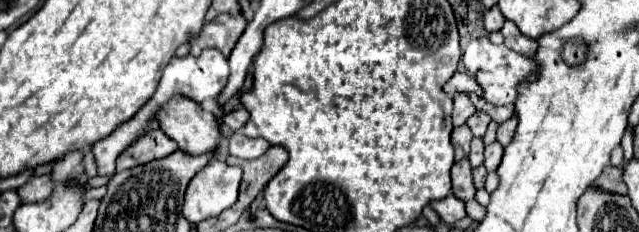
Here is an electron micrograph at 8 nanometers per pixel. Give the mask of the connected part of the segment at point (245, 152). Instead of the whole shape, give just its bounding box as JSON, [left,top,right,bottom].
[229,132,269,160]

